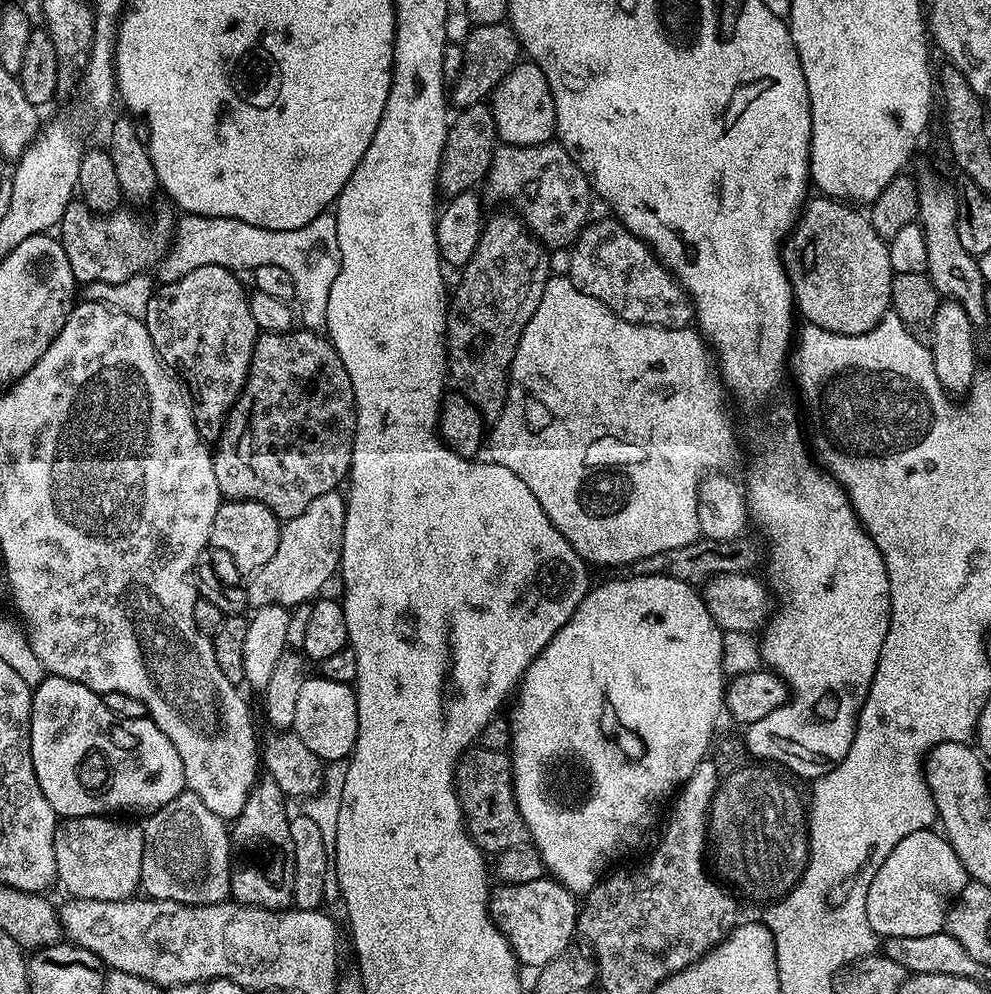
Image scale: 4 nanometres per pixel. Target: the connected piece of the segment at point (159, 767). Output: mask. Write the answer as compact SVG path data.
M48 674L34 688L30 750L38 786L42 786L46 802L50 802L60 818L128 814L124 812L151 814L186 791L182 758L178 758L174 742L162 734L151 718L143 716L124 720L109 710L101 693L70 678Z

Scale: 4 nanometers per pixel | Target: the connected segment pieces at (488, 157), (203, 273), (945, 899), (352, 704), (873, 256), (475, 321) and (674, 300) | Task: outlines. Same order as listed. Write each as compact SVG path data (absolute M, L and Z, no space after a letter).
M487 103L470 105L461 109L456 115L449 123L437 176L437 191L446 200L477 187L476 184L487 177L492 165L492 156L498 147L496 123L492 117L491 107Z
M198 266L198 270L190 270L190 274L186 274L186 278L178 278L178 282L160 284L153 291L150 306L146 306L146 314L142 318L150 334L150 342L154 342L154 350L160 355L164 367L179 379L180 376L184 379L188 387L187 399L190 401L194 426L205 442L219 440L224 419L248 380L248 367L256 345L258 329L254 314L250 314L249 293L244 292L240 280L241 277L229 268Z
M920 827L914 834L906 834L906 838L890 850L886 862L878 866L878 874L874 874L874 882L870 882L870 890L866 894L866 918L870 918L870 926L880 938L923 938L925 934L938 934L945 931L948 910L969 879L968 871L952 849L952 843L941 833L939 836L936 830Z
M323 678L305 679L302 691L298 693L298 702L294 709L294 722L291 731L321 762L347 760L352 754L358 734L358 706L356 689L352 684L343 684Z
M823 194L817 197L817 200L809 199L805 203L782 252L788 278L792 281L795 305L807 323L822 330L843 336L866 334L878 326L881 318L888 315L892 303L891 282L894 273L890 266L888 244L880 237L878 230L874 230L871 219L865 213L863 216L862 213L855 212L852 209L855 207L839 199Z
M512 215L513 216L492 216L489 218L489 220L487 217L487 219L483 221L480 230L480 241L478 242L478 246L474 250L474 254L470 257L470 259L464 263L464 267L459 269L458 276L460 276L460 281L457 282L456 288L454 284L454 291L451 293L450 303L448 305L448 334L446 337L446 347L448 349L448 376L450 377L451 383L453 380L453 382L456 383L458 387L460 387L457 388L459 395L466 397L466 399L468 399L468 401L470 401L470 403L472 403L473 406L480 411L481 416L484 417L485 425L488 426L495 424L496 419L500 417L500 415L502 414L502 410L506 406L506 398L508 397L508 385L510 383L510 373L512 371L512 359L514 358L514 354L518 350L518 342L520 341L520 339L522 338L522 334L526 330L526 322L530 322L530 318L534 318L534 310L538 310L538 302L542 302L542 294L546 290L546 282L548 281L549 276L553 275L554 272L554 268L552 268L552 260L550 257L548 257L548 255L550 255L549 249L545 247L543 244L541 244L537 240L537 238L533 236L531 232L528 231L523 219L521 219L519 215Z
M619 219L596 220L586 223L570 248L572 257L568 260L566 275L572 284L598 298L618 318L631 324L645 324L651 328L687 328L693 323L694 309L687 292L680 287L680 281L661 264L655 252L644 241L639 240L629 228L625 228Z

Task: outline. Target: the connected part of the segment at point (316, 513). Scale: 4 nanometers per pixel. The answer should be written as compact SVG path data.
M339 491L318 494L310 506L293 520L283 521L274 558L259 568L246 584L248 602L253 609L280 604L289 610L319 597L324 583L337 575L340 551L344 545L344 510L346 500Z

